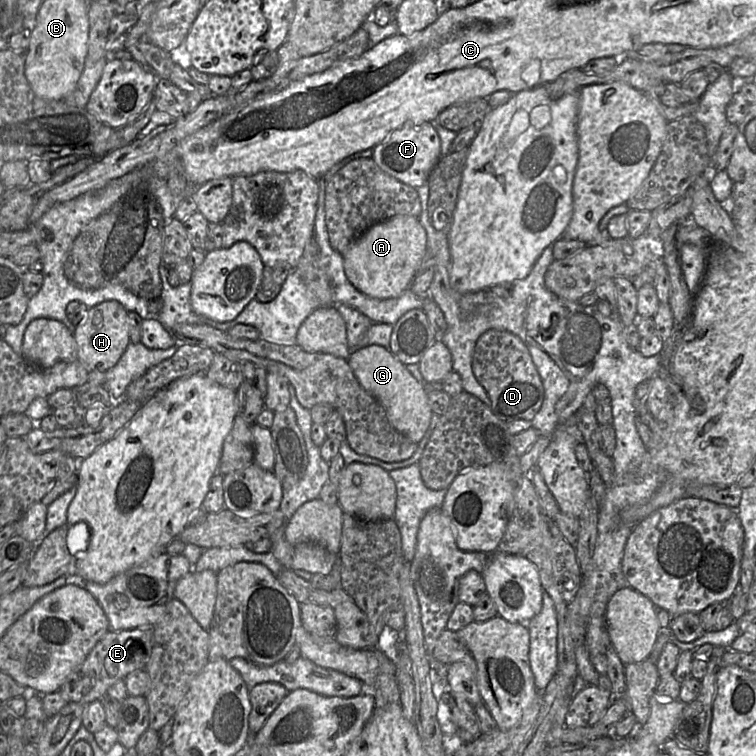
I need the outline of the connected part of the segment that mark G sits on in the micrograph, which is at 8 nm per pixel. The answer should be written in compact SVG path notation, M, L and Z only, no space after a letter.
M379 345L352 351L347 360L360 385L384 407L391 425L411 441L419 443L433 415L424 384L414 378L388 348Z

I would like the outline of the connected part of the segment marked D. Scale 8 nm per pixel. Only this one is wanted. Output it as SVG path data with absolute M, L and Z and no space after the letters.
M491 329L478 339L472 359L472 370L491 400L493 413L505 422L532 421L544 401L545 391L528 348L515 334Z

